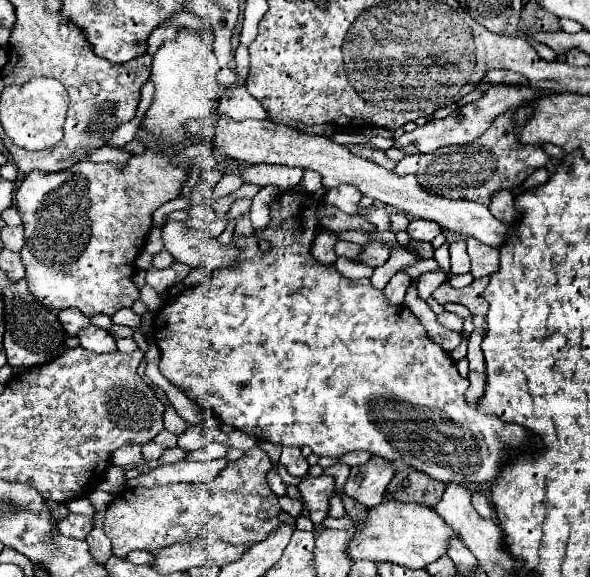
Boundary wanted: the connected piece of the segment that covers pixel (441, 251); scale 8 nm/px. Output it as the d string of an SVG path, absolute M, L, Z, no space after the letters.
M446 242L434 251L434 259L439 263L439 266L445 274L452 273L449 256L449 244Z

